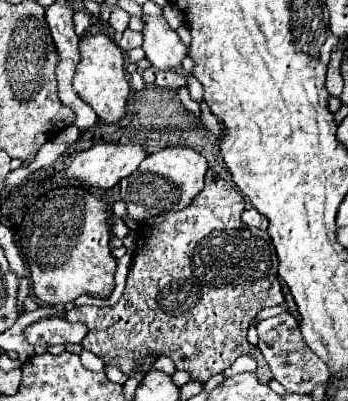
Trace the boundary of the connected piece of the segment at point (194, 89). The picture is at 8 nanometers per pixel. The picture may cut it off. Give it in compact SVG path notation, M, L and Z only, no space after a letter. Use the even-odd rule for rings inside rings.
M182 66L174 69L173 72L176 72L178 75L187 79L187 88L193 100L195 100L198 103L203 101L203 87L201 83L196 79L196 77L192 75L192 73L186 71Z

